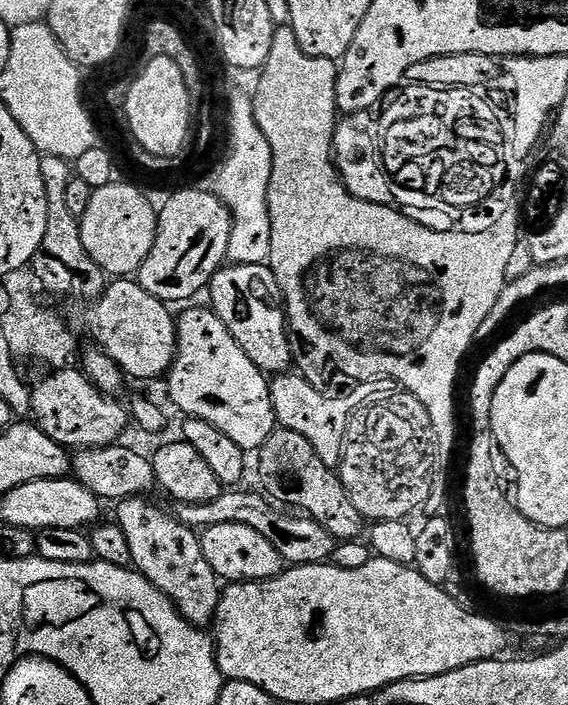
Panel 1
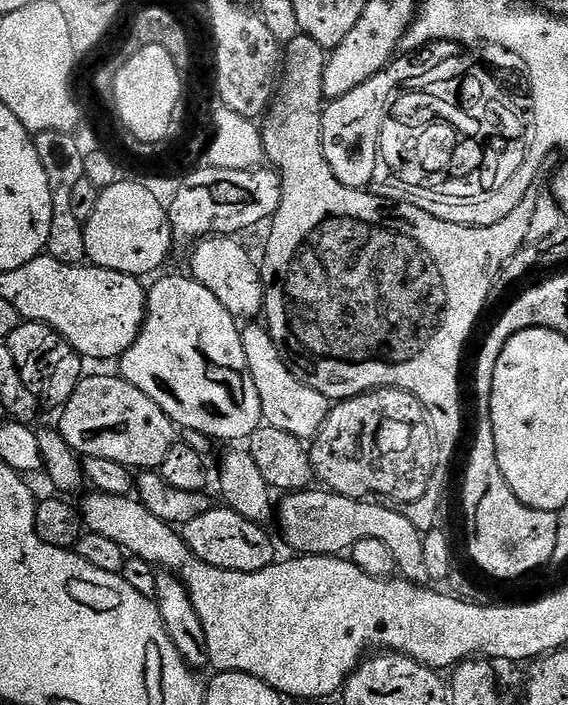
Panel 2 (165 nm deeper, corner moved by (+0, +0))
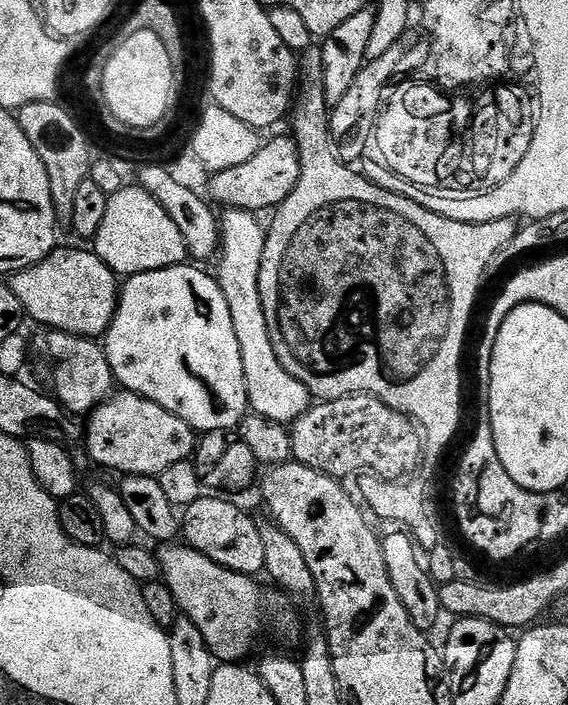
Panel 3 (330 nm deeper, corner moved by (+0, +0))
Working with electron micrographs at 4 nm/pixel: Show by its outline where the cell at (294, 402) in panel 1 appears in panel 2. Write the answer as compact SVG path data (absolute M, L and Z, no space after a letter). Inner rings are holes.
M249 323L241 331L240 337L242 350L246 350L246 366L250 366L250 378L254 378L254 386L258 386L263 423L270 428L286 430L286 434L294 434L305 442L311 441L326 422L330 401L322 394L318 394L318 390L303 384L288 369L288 364L284 361L284 353L280 351L263 323Z

